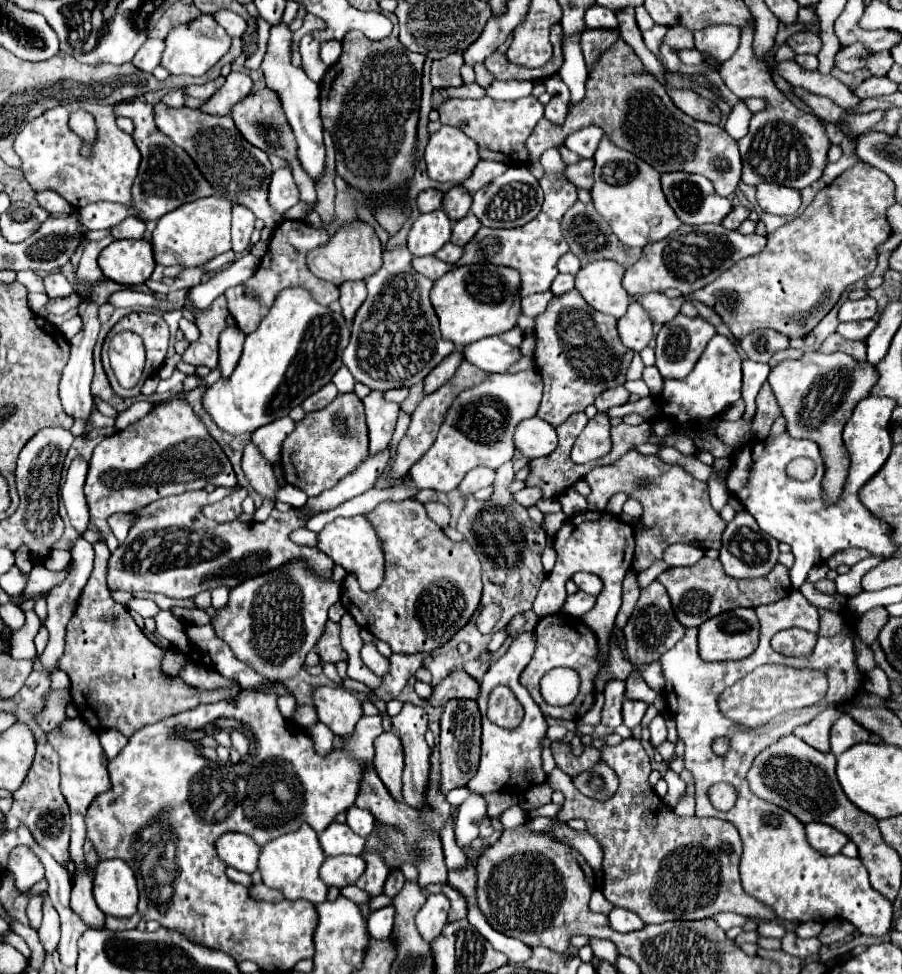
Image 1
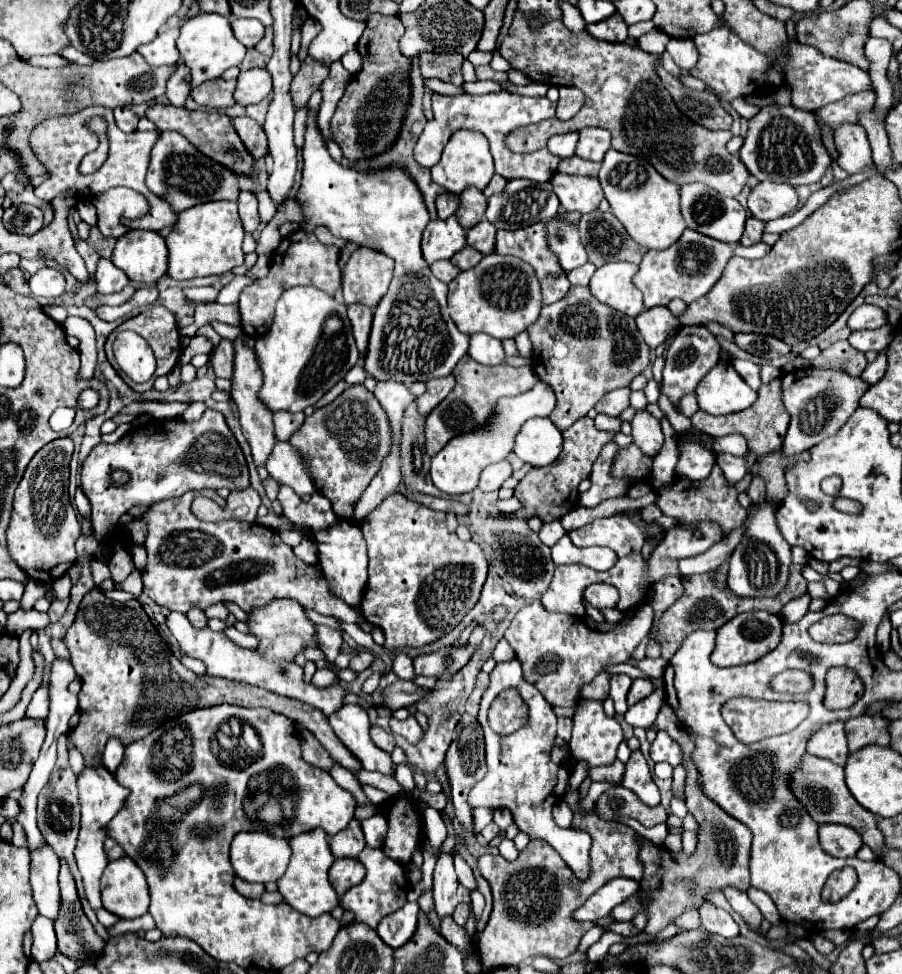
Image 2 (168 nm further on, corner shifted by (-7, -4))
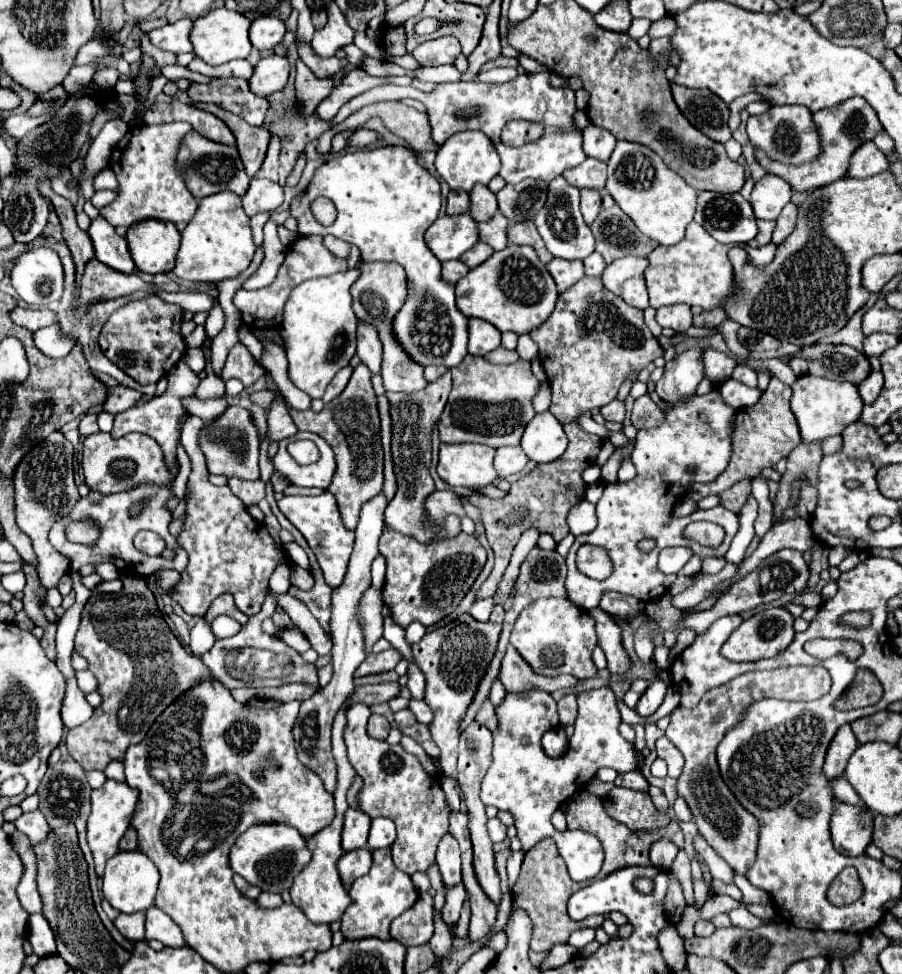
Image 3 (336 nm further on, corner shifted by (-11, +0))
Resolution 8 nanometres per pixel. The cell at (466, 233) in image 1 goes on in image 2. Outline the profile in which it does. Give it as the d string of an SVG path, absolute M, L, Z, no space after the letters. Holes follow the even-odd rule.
M483 219L473 229L467 231L467 243L481 251L483 255L491 255L495 251L495 233L497 229L487 219Z

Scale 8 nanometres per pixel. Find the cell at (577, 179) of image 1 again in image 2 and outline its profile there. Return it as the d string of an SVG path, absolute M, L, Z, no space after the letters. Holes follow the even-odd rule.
M555 173L551 185L563 205L563 211L593 213L603 199L603 189L597 179Z

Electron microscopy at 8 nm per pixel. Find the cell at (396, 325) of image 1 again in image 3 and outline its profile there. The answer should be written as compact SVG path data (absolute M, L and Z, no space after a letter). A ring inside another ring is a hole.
M377 147L346 154L346 163L325 163L321 165L305 191L297 193L291 201L291 217L299 223L299 235L335 235L351 245L357 245L361 251L361 259L391 259L403 265L407 273L407 299L395 315L395 339L403 343L407 355L415 359L421 367L427 365L443 365L447 369L457 367L461 359L467 355L467 323L469 319L455 307L453 285L441 279L441 263L429 251L423 241L427 227L437 219L441 207L439 181L419 165L415 153L409 147ZM317 197L329 197L335 203L337 219L331 227L323 227L311 215L309 205Z

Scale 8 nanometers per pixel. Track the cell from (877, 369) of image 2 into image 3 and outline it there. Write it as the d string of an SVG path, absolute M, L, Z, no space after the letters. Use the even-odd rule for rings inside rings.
M871 371L863 383L859 383L859 395L863 403L873 403L883 387L883 373L881 371Z

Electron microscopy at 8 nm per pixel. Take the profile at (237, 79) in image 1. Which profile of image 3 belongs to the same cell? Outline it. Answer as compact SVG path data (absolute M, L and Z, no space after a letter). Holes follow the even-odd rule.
M271 55L263 57L249 79L249 89L259 97L269 97L275 91L281 91L289 77L289 63L285 57Z

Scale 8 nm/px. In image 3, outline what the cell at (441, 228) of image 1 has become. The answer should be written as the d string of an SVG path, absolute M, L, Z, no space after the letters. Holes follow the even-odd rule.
M467 213L457 217L437 217L425 233L425 243L439 261L459 259L477 241L477 221L473 221Z

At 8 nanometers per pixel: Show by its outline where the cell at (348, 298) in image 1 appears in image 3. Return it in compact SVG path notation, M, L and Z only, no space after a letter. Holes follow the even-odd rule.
M359 321L357 325L357 355L373 371L381 371L381 343L379 333L369 323Z

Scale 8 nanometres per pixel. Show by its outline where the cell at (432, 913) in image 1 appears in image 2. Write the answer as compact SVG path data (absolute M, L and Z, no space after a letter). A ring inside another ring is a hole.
M439 853L435 871L433 871L433 899L435 899L435 911L439 917L449 915L457 907L457 875L453 869L453 857L451 853Z

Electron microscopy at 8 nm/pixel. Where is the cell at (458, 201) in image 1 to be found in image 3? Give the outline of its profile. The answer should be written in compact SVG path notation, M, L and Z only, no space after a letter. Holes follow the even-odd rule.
M475 185L473 191L469 193L471 197L471 205L469 205L469 215L475 221L487 221L497 213L497 199L495 193L489 191L489 187L485 185Z

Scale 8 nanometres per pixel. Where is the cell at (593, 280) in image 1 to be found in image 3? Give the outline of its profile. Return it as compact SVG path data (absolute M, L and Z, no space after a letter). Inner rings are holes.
M641 257L617 259L615 263L605 267L601 281L607 287L607 291L619 295L627 305L647 309L649 297L647 297L647 287L643 281L645 279L643 271L647 265L649 261Z

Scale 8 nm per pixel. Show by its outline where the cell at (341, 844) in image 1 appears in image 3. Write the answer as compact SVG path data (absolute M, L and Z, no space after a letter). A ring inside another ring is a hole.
M347 809L343 835L341 835L343 851L353 851L353 849L365 847L367 837L369 837L369 827L371 827L371 817L363 815L363 811L359 811L359 809Z

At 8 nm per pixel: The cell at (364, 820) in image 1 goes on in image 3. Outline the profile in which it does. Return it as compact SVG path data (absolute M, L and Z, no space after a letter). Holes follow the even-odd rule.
M375 817L371 819L371 831L369 831L369 847L389 847L395 841L395 825L389 817Z

